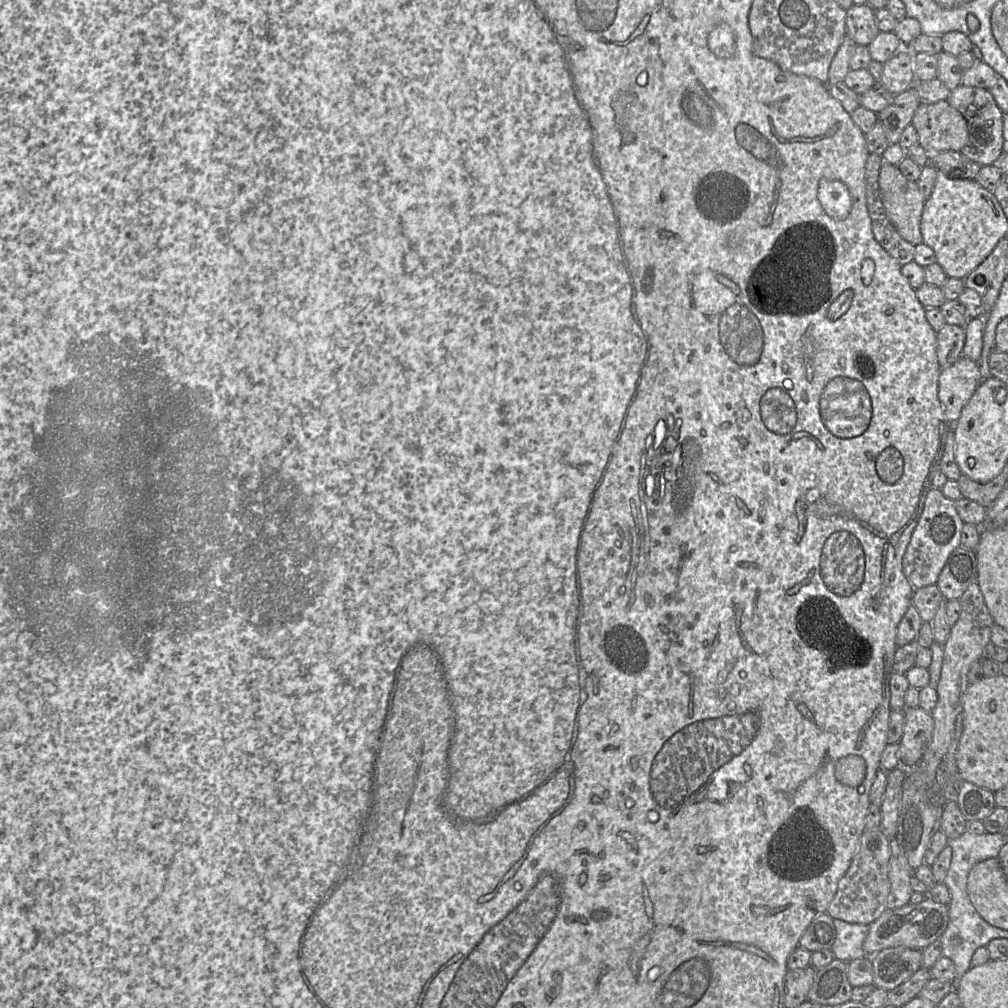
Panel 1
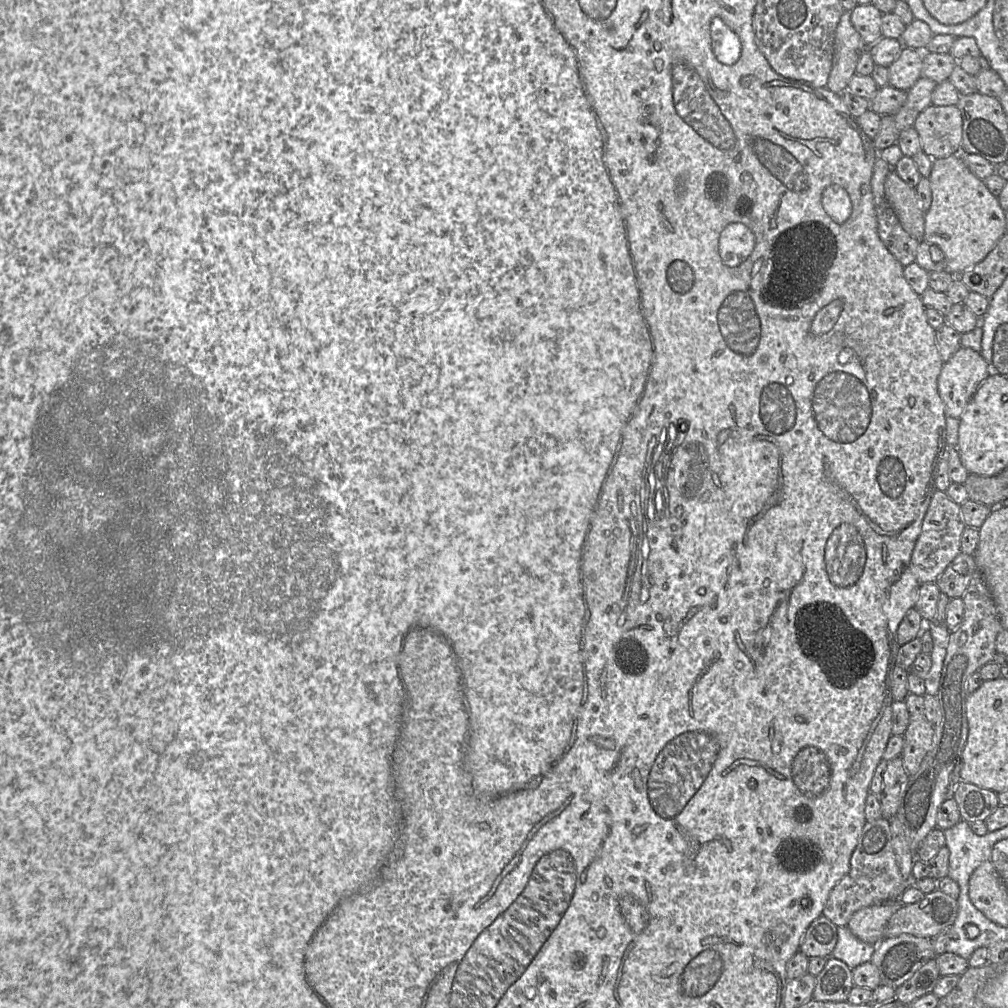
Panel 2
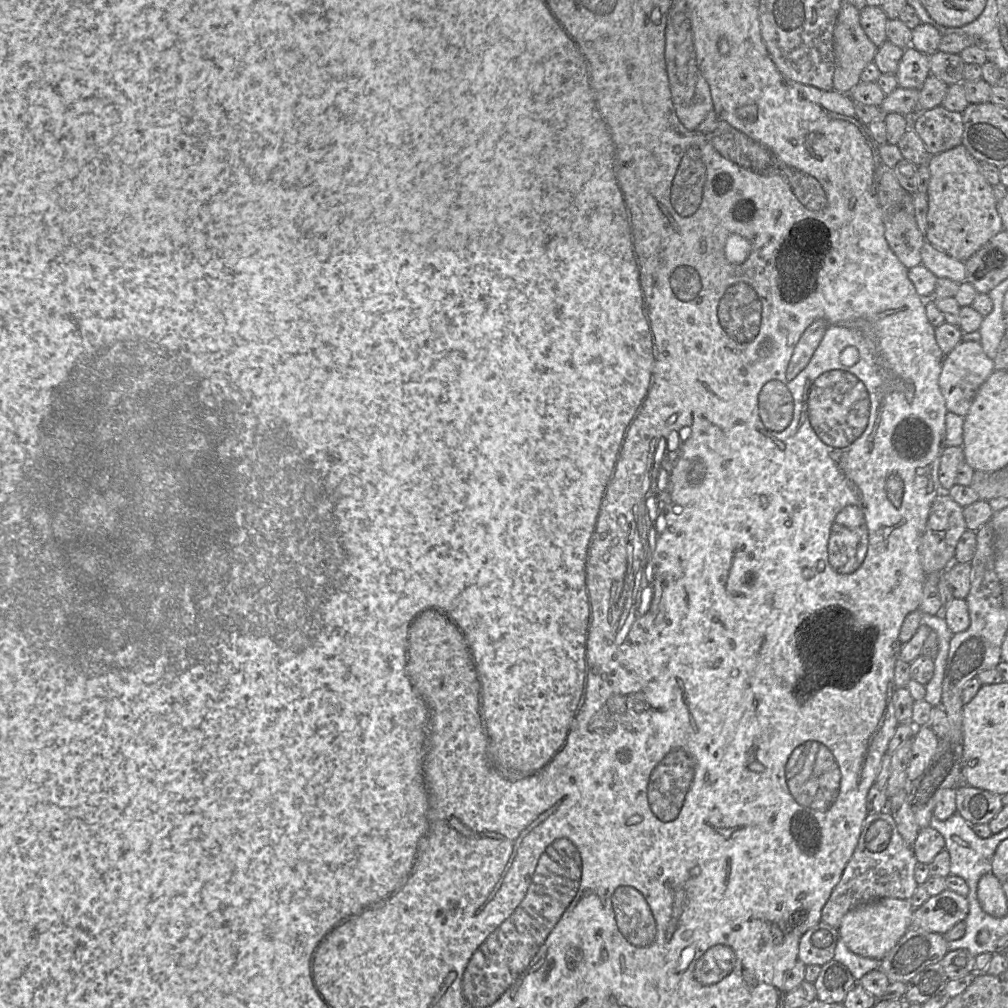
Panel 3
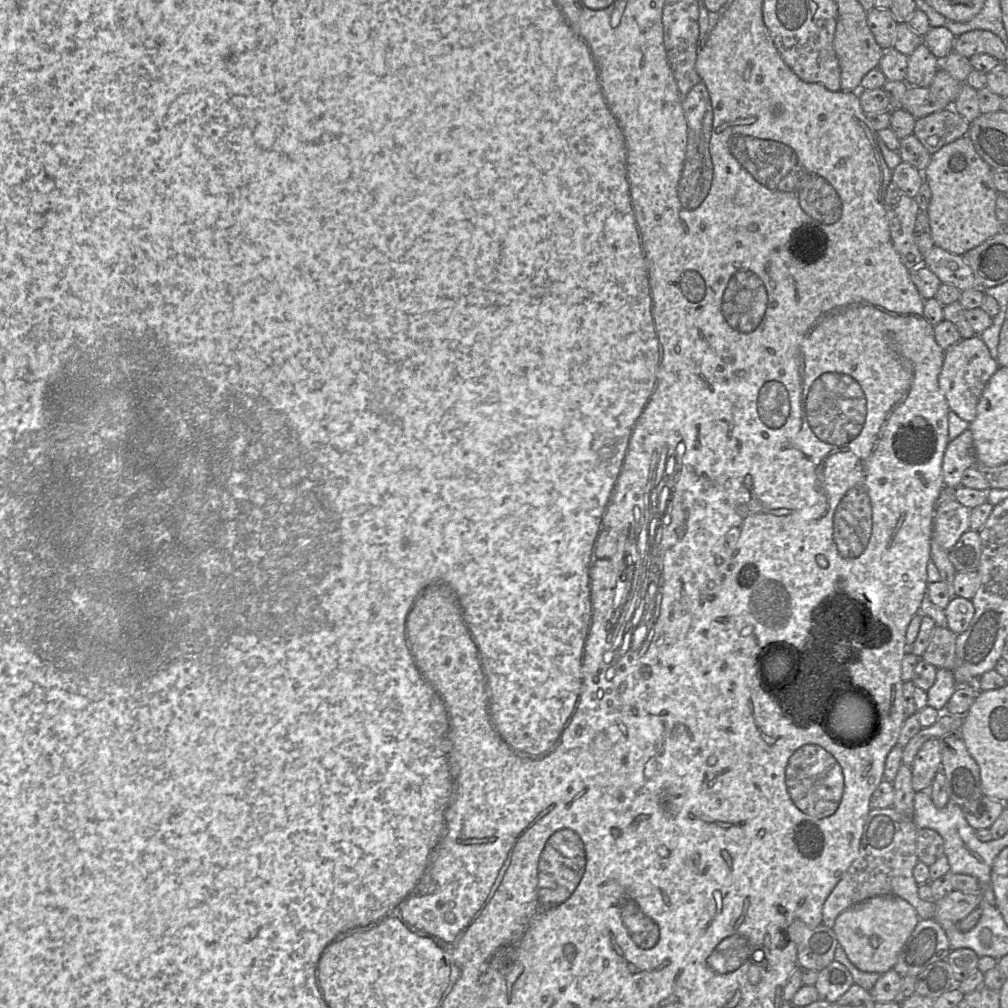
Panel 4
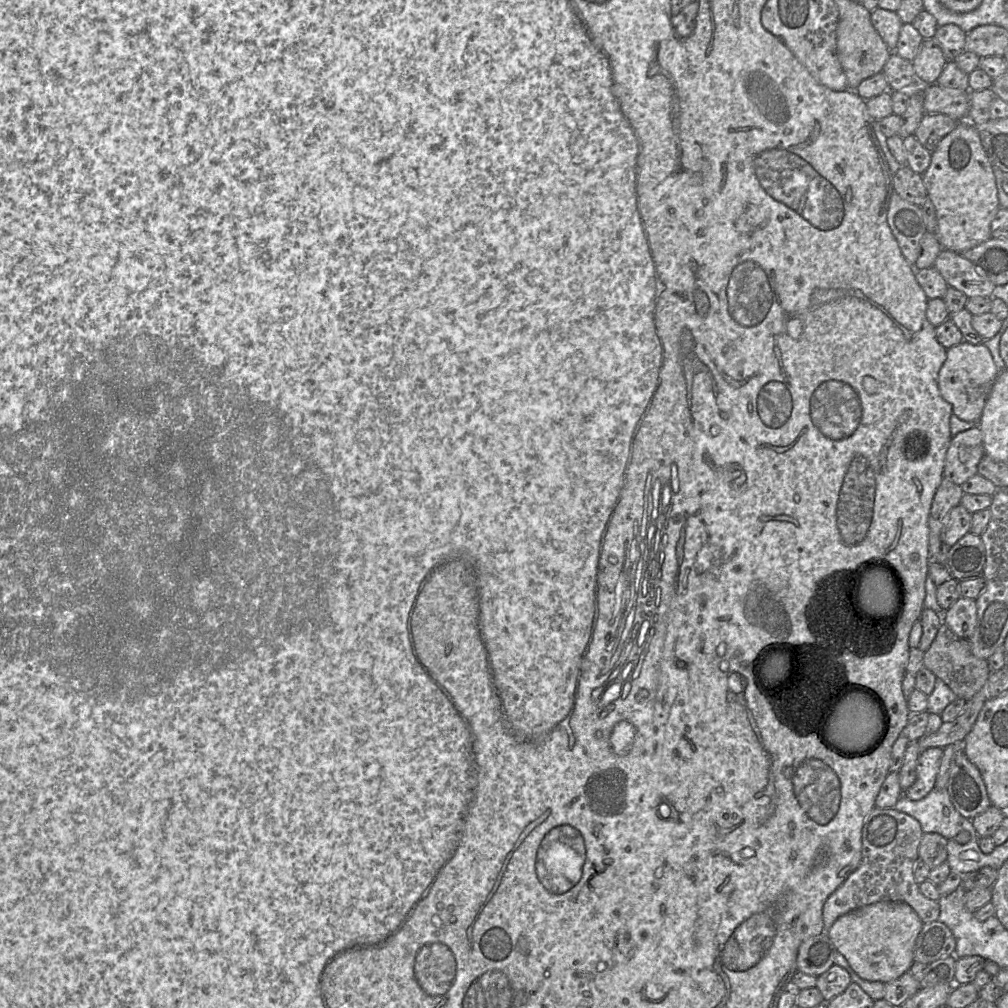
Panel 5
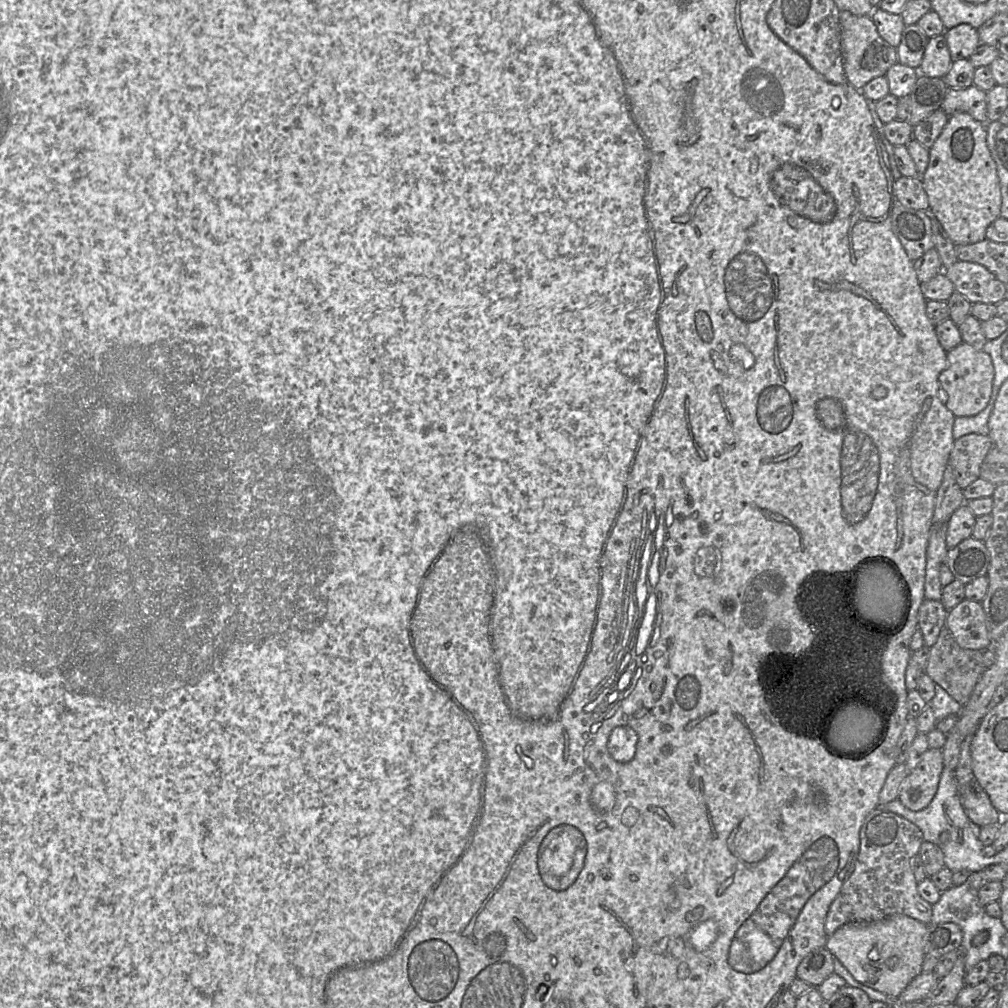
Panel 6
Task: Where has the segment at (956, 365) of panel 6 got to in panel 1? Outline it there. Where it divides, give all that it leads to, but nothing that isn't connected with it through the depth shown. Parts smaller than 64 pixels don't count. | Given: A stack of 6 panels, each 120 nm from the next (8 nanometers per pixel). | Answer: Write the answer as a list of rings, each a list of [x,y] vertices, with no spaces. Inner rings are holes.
[[[965,356],[941,370],[938,379],[938,398],[949,422],[957,422],[963,407],[982,381],[979,362]]]

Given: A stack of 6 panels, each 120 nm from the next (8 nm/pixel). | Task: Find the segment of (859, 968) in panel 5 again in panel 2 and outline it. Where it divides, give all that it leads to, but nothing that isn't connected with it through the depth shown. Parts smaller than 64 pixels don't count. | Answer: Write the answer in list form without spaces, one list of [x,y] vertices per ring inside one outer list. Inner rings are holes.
[[[897,900],[861,908],[851,916],[847,927],[858,939],[877,945],[884,938],[884,930],[890,917],[902,905]]]

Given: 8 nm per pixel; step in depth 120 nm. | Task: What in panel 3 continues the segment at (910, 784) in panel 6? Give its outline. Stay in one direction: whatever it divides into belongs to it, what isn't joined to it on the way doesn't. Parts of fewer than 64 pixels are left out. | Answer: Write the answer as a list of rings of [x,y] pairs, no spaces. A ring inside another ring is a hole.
[[[929,725],[916,727],[907,767],[908,781],[916,779],[924,771],[937,750],[938,742],[939,738]]]

